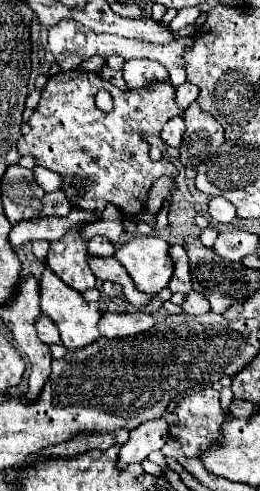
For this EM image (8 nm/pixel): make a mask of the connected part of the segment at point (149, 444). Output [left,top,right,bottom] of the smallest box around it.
[117,418,169,470]

